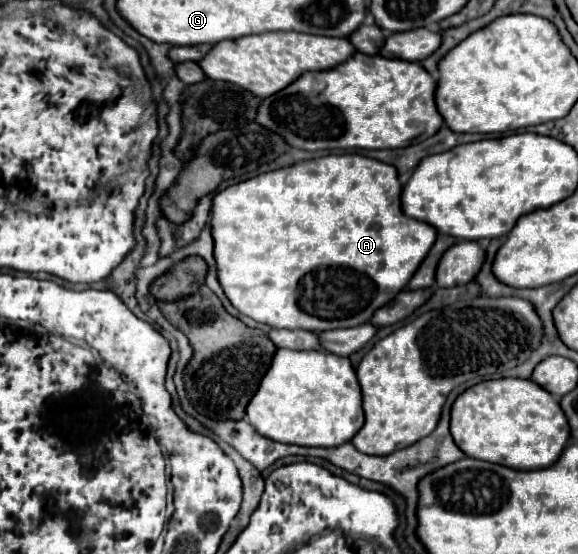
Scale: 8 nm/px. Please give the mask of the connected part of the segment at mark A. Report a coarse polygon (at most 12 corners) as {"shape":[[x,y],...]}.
{"shape":[[394,166],[222,190],[218,280],[272,328],[370,322],[436,228]]}

